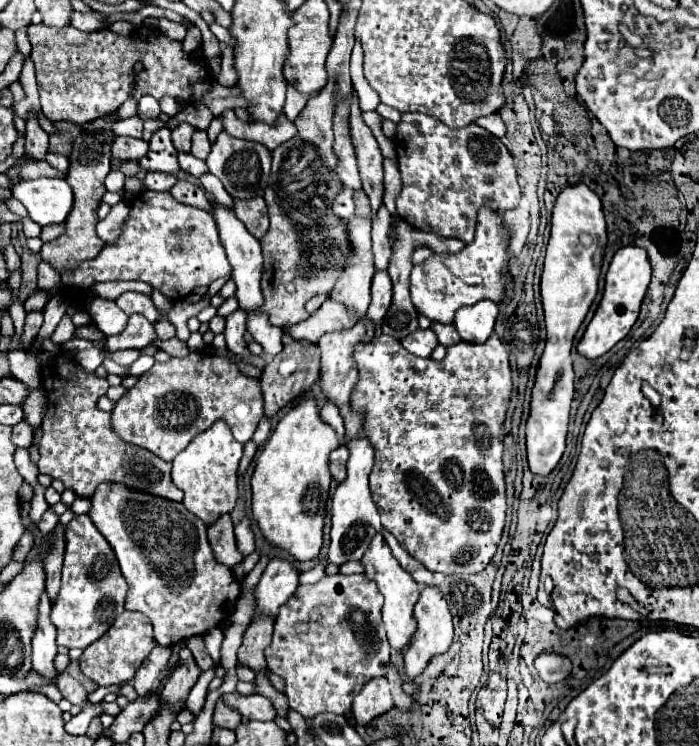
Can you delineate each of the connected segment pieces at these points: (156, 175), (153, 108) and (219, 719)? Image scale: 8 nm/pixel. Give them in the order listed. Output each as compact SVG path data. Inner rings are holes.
M151 171L151 173L145 175L143 183L145 183L145 189L149 189L149 191L169 191L177 183L177 179L169 173Z
M149 95L141 97L139 107L137 107L137 113L139 113L141 119L157 119L157 117L161 115L161 109L159 109L157 99L153 99L153 97L149 97Z
M221 699L215 703L215 713L213 713L213 725L215 727L225 727L225 729L235 729L241 723L241 715L237 709L229 707Z

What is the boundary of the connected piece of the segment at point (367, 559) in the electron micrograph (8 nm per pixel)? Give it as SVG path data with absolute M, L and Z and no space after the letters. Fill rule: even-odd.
M377 533L373 537L373 541L369 543L369 549L367 553L363 555L361 563L365 565L365 575L377 583L379 591L383 593L385 597L385 605L383 605L383 623L385 623L385 629L387 629L387 637L389 637L389 643L395 651L403 651L409 647L415 631L417 631L417 621L413 617L413 607L415 603L419 601L419 585L415 583L415 579L399 565L399 561L393 557L389 545L385 543L383 535Z

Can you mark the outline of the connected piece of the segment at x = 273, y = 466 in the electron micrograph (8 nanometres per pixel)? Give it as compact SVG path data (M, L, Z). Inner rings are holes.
M315 397L293 405L259 453L251 479L253 519L259 523L265 539L285 549L295 561L315 559L321 551L325 503L331 485L329 453L339 447L333 427L321 421L319 411Z

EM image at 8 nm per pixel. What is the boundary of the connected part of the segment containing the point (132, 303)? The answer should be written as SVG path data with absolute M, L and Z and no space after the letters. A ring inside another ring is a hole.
M127 291L123 293L117 301L115 301L127 315L139 313L143 317L147 317L151 323L159 321L159 309L153 305L151 297L145 293L135 293L135 291Z

